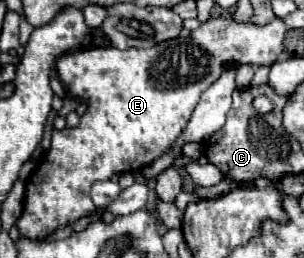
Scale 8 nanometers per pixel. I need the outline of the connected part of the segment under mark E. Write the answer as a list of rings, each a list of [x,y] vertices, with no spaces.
[[[218,17],[200,23],[200,27],[194,29],[188,35],[188,39],[168,39],[150,49],[120,51],[116,47],[92,47],[60,57],[56,63],[60,81],[68,85],[72,95],[88,101],[88,109],[80,117],[80,123],[76,127],[64,127],[62,131],[52,133],[48,163],[44,157],[44,161],[32,171],[32,175],[26,181],[24,211],[16,221],[20,233],[32,239],[44,239],[54,231],[96,213],[96,207],[90,199],[90,187],[94,181],[110,179],[116,173],[136,173],[160,155],[164,155],[186,129],[190,115],[198,105],[198,99],[204,93],[204,89],[208,89],[210,83],[214,83],[216,77],[220,77],[222,65],[226,61],[236,61],[238,65],[272,65],[284,53],[282,41],[286,31],[286,23],[278,17],[274,17],[274,21],[270,21],[264,27],[252,23],[236,23],[230,17]]]

